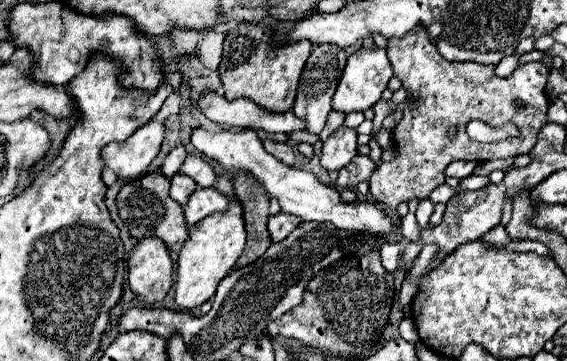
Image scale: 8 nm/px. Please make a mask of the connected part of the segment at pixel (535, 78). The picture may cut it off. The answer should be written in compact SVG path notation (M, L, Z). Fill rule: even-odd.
M420 31L420 35L406 35L404 39L388 39L388 49L390 49L390 63L394 67L394 75L402 81L402 85L410 91L410 95L420 97L420 107L414 111L404 111L402 121L392 129L392 141L394 141L394 151L396 157L392 161L382 161L372 179L368 181L370 185L370 195L374 203L380 207L396 209L400 203L408 203L412 199L428 199L428 195L444 183L444 167L452 161L492 161L492 159L506 159L510 155L520 155L528 153L534 143L536 143L536 133L540 127L546 123L546 109L548 109L548 97L544 93L544 85L548 79L550 69L546 63L536 61L536 63L526 63L514 69L510 77L496 77L496 73L490 71L490 65L478 63L452 63L446 61L438 51L436 45ZM472 119L480 119L488 123L490 127L504 127L506 123L514 123L522 131L520 137L510 137L504 141L496 143L476 143L466 135L466 125ZM450 125L456 125L458 131L454 135L448 135Z

